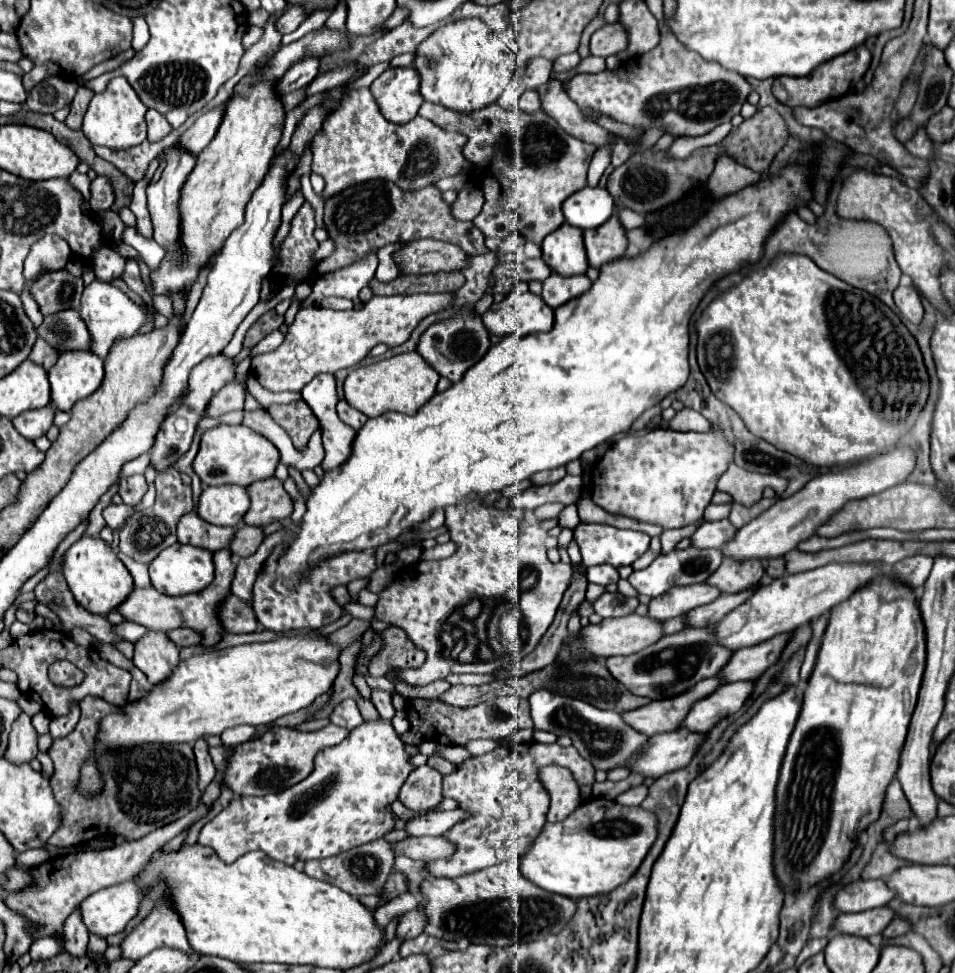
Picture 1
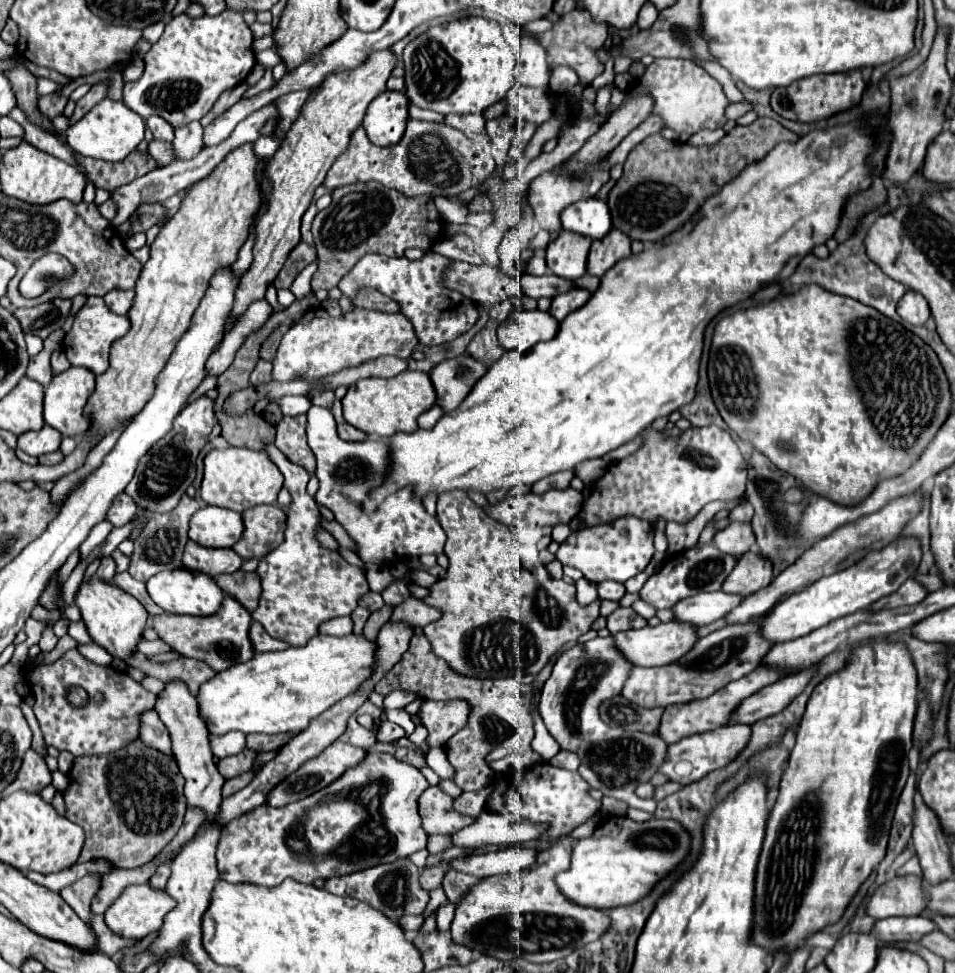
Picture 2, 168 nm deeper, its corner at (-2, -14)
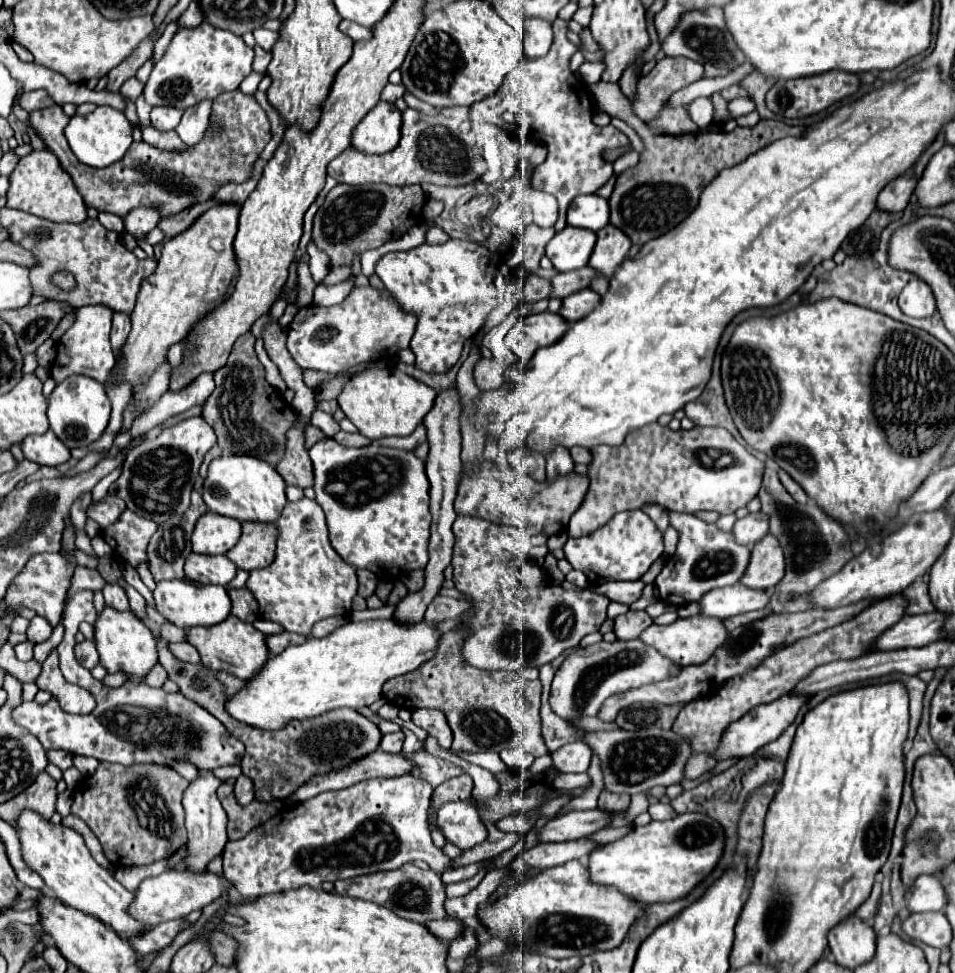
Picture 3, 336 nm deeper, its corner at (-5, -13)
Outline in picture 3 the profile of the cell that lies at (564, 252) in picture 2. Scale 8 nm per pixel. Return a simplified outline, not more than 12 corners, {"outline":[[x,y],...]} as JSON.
{"outline":[[567,225],[547,243],[557,271],[581,269],[593,231]]}

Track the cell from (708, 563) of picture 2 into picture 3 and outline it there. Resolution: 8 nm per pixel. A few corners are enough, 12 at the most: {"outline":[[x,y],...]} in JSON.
{"outline":[[689,513],[655,579],[675,607],[743,577],[751,551]]}

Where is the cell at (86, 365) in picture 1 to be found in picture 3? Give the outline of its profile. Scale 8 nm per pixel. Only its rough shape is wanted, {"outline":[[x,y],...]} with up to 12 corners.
{"outline":[[67,377],[49,397],[51,429],[89,447],[109,423],[105,385]]}

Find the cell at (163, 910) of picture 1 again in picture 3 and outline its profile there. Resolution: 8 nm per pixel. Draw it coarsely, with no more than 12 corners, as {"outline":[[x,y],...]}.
{"outline":[[199,773],[185,795],[191,871],[225,849],[227,813],[221,781]]}

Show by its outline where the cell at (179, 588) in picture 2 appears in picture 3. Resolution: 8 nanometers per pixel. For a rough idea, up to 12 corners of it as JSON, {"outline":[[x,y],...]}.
{"outline":[[161,581],[157,611],[181,629],[229,617],[221,585]]}

